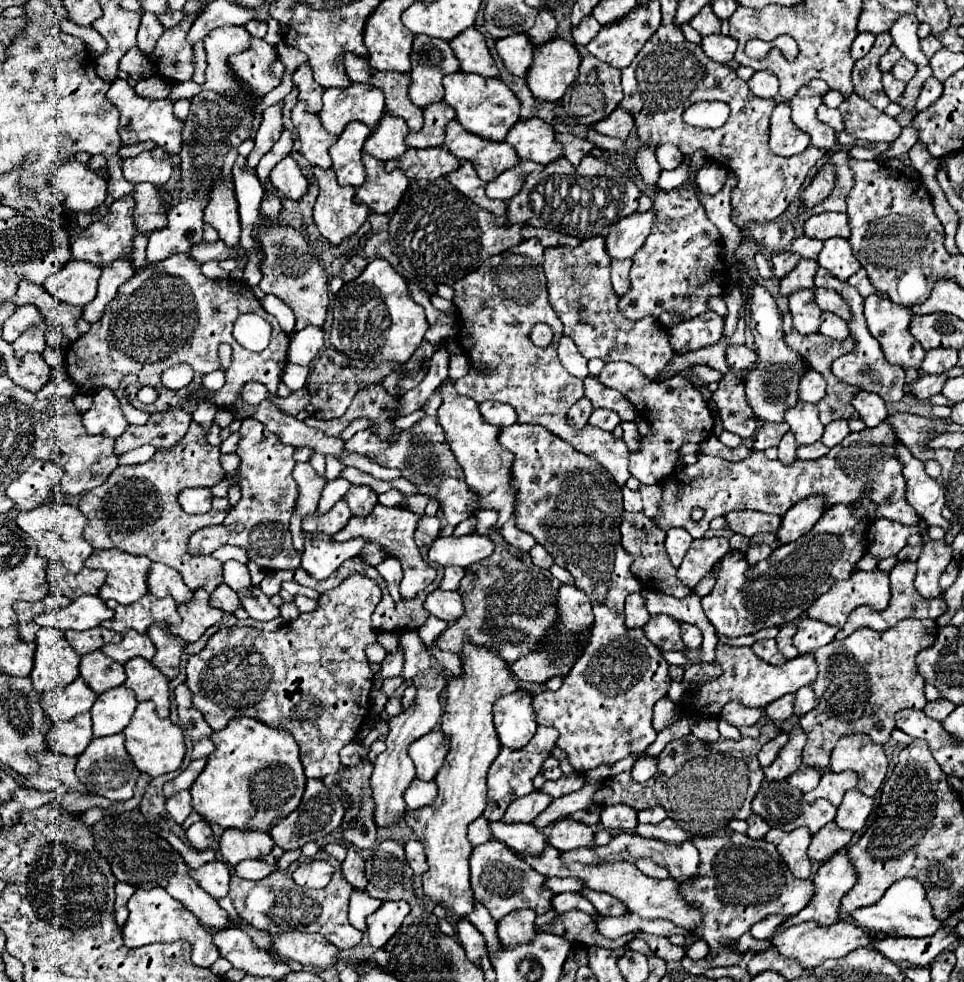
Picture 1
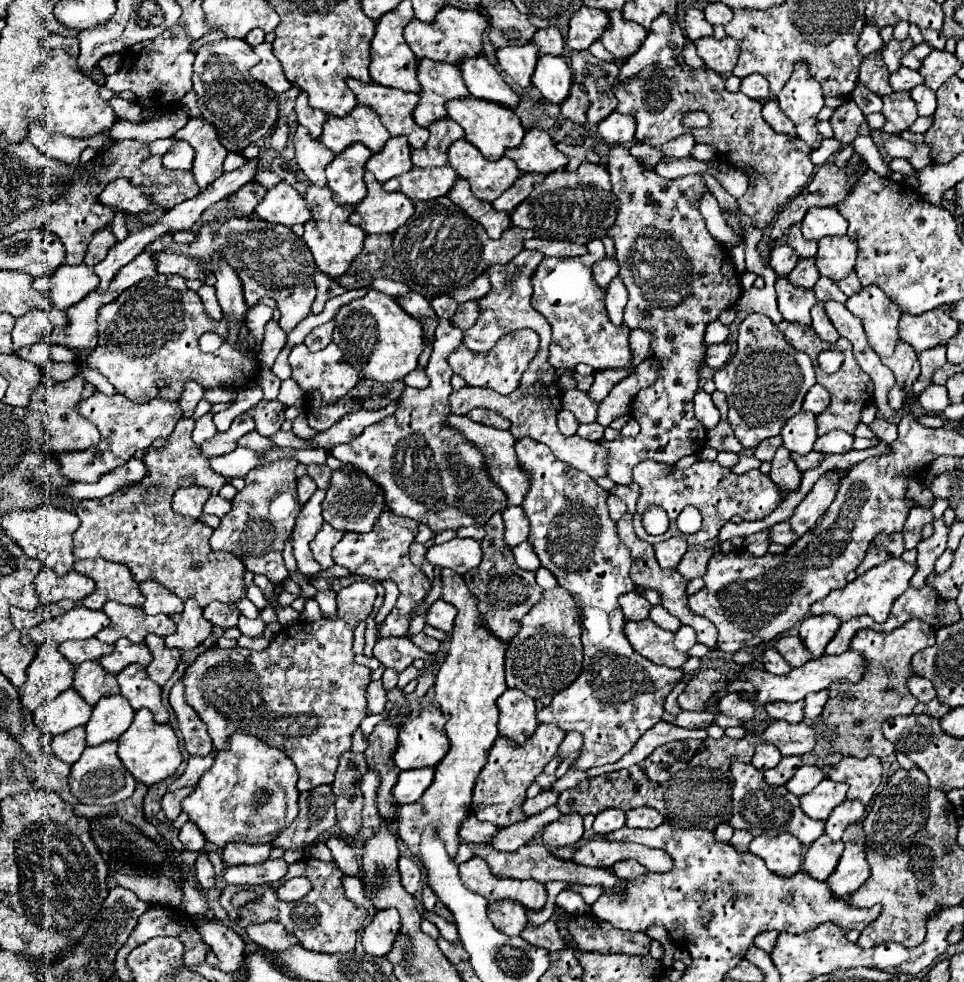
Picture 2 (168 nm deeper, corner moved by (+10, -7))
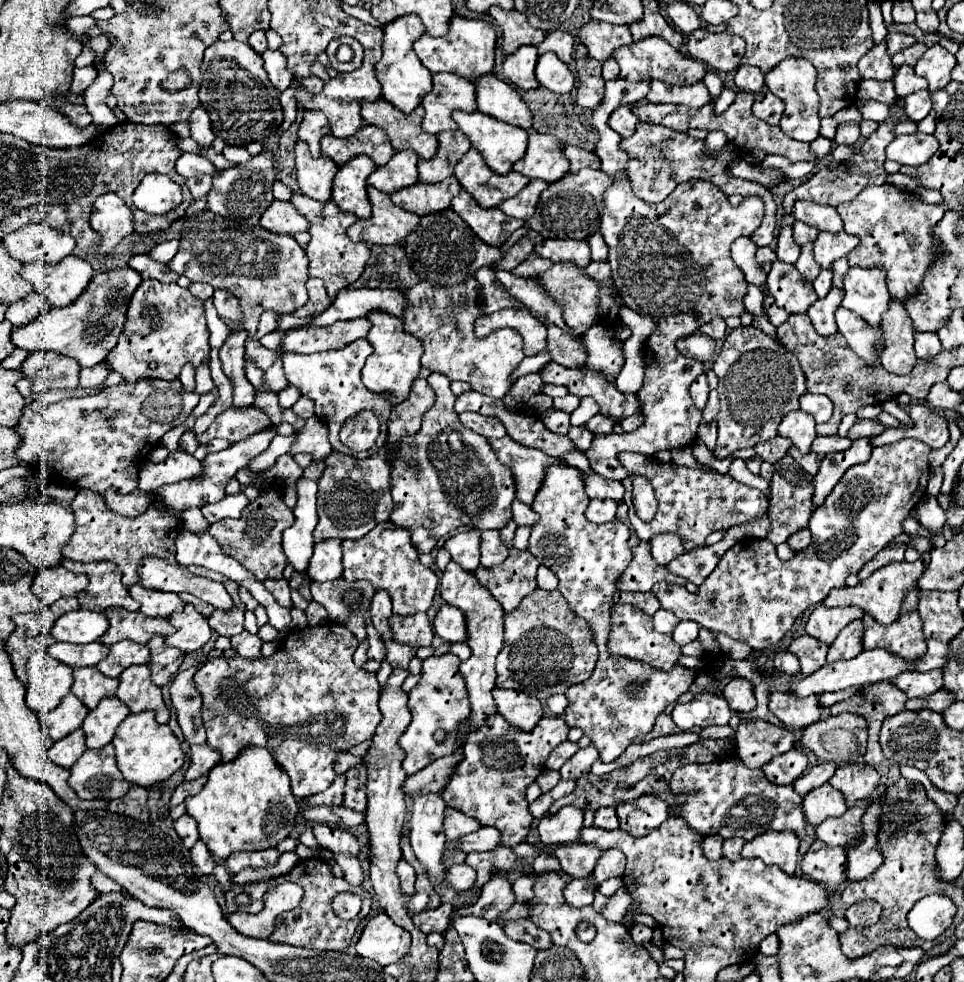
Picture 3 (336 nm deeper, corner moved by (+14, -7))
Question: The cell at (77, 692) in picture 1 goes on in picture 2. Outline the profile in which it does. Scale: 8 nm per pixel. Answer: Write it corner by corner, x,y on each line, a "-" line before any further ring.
68,689
56,697
56,701
42,705
34,711
34,723
48,735
56,737
74,727
86,725
90,721
92,707
74,691

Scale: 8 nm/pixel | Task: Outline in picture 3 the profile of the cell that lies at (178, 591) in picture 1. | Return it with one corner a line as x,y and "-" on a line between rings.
140,583
130,587
130,595
140,603
140,611
148,617
170,617
170,613
180,613
184,609
184,601
176,593
144,589

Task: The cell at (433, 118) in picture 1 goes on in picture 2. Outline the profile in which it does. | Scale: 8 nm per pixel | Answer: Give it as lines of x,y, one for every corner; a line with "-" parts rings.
444,119
438,123
432,123
428,127
430,131
430,139
428,145
424,149
414,149
412,151
412,163
414,167
420,169
430,169
430,167
442,167
448,165
448,147
458,141
464,139
464,129
452,121
452,119

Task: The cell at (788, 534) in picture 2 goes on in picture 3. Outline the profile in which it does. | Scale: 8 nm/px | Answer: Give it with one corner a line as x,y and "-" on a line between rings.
800,529
800,531
792,533
792,537
788,537
786,543
792,547
792,551
800,551
800,549
810,545
810,531
808,529

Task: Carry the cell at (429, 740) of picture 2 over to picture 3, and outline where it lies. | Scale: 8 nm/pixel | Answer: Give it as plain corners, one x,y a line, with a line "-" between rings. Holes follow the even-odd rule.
446,653
442,657
428,657
422,663
422,673
418,685
408,693
408,707
412,713
412,723
402,733
398,745
404,753
402,767
408,775
424,769
428,763
432,763
438,757
452,755
456,751
456,729
464,721
464,717
470,715
470,703
464,679
458,673
460,659
452,653
-
436,729
446,731
444,741
436,741
434,733

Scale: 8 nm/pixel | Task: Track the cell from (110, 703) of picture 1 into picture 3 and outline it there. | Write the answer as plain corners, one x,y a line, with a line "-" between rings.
106,697
96,709
88,711
82,729
86,733
86,747
98,749
114,739
116,727
130,715
128,707
118,697

